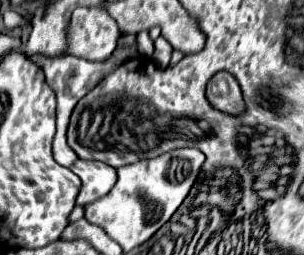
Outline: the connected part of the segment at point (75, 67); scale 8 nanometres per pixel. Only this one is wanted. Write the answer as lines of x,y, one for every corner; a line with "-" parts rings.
116,48
112,58
108,58
106,62
90,62
90,60
82,60
82,58
72,58
72,56
62,56
62,58
52,58
52,56
34,56
32,62
36,62
38,66
42,66
44,74
46,74
46,82
50,84
50,88
56,92
56,98
58,98
58,108
56,108
56,114
58,114
58,122
56,122
56,134
54,134
54,140
52,140
52,156
58,164
62,166
70,166
74,160
78,160
78,156
66,146
66,128
68,128
68,118
74,110
74,106
78,104
78,100
82,96
86,96
110,70
114,70
116,66
120,66
126,58
132,58
132,56
138,56
136,50
128,52
124,48

